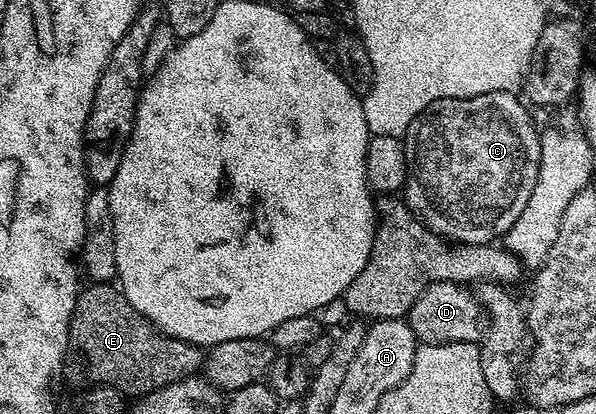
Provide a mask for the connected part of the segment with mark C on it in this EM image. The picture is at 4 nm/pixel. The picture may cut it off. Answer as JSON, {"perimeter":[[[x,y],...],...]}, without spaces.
{"perimeter":[[[494,92],[493,94],[481,95],[477,98],[462,100],[461,98],[445,98],[433,102],[424,112],[410,124],[405,130],[405,147],[409,171],[407,173],[405,191],[405,201],[407,207],[422,224],[433,231],[436,235],[442,237],[448,242],[460,244],[490,244],[498,241],[508,230],[511,224],[521,218],[521,210],[529,203],[529,194],[533,193],[533,186],[537,182],[539,163],[541,162],[541,146],[539,138],[540,129],[535,129],[535,124],[531,121],[531,116],[527,113],[528,105],[520,97],[512,92]]]}

